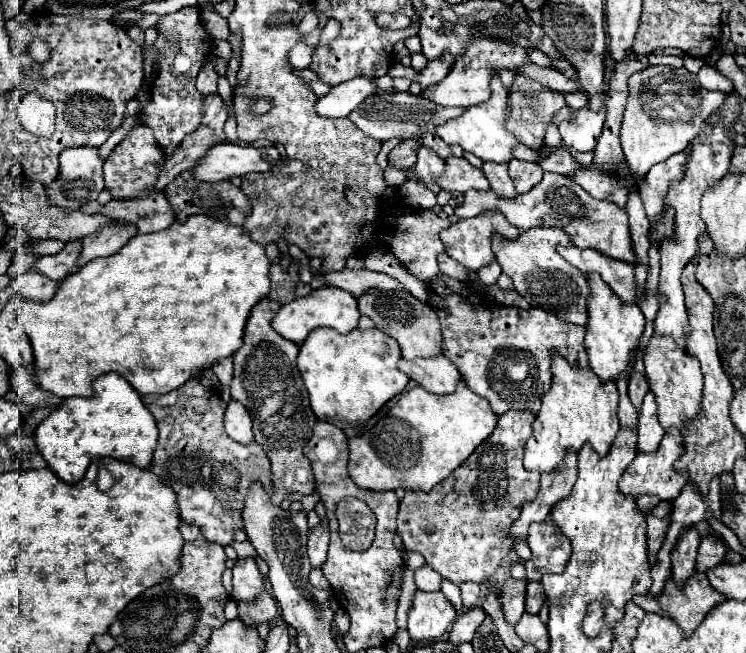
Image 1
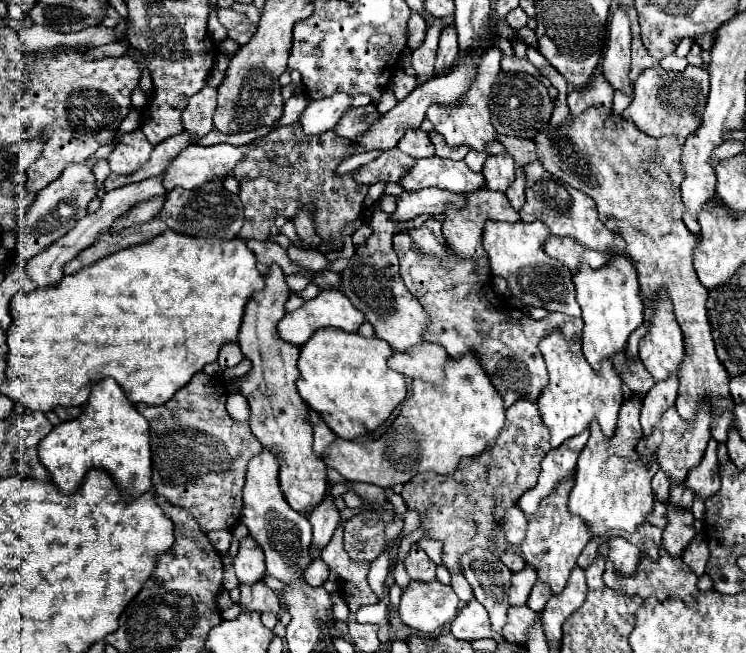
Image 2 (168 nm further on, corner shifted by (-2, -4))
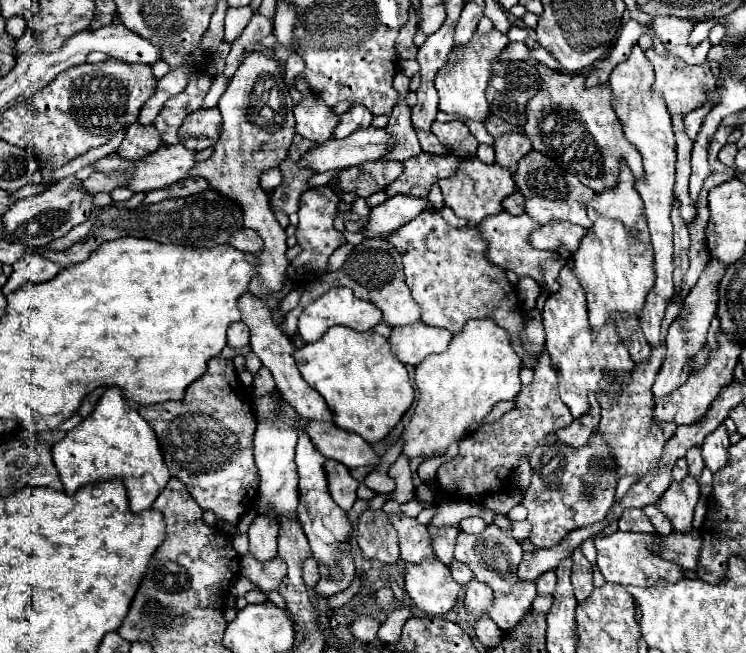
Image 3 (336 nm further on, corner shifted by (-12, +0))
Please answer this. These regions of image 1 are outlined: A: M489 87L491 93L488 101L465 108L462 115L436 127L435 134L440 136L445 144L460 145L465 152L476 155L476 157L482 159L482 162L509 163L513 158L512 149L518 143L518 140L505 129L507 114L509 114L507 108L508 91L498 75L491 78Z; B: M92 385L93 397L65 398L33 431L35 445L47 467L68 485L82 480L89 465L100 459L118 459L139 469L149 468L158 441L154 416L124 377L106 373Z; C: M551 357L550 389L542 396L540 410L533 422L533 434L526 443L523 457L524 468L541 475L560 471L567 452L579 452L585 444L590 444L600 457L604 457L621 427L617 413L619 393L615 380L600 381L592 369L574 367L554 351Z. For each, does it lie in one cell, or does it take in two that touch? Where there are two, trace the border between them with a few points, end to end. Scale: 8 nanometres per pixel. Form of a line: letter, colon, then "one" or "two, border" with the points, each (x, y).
A: one
B: one
C: one

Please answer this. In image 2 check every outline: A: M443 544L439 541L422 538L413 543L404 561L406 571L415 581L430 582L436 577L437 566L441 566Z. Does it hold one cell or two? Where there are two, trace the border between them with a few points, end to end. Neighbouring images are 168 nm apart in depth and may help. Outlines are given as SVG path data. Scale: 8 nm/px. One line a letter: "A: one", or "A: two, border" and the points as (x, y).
A: two, border (417, 543), (426, 554), (437, 565)

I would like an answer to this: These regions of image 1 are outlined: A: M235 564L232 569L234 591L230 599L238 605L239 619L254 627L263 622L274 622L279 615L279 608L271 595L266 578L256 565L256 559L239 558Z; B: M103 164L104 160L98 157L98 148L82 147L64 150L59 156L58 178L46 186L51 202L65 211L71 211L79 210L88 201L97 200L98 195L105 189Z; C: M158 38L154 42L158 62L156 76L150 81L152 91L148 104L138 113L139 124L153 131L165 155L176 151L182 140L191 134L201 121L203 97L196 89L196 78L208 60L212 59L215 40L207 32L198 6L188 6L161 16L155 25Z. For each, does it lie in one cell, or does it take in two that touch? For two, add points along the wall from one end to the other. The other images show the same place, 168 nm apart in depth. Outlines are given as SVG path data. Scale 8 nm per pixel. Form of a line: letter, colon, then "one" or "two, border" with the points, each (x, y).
A: two, border (268, 589), (263, 590), (250, 602), (236, 602)
B: one
C: one

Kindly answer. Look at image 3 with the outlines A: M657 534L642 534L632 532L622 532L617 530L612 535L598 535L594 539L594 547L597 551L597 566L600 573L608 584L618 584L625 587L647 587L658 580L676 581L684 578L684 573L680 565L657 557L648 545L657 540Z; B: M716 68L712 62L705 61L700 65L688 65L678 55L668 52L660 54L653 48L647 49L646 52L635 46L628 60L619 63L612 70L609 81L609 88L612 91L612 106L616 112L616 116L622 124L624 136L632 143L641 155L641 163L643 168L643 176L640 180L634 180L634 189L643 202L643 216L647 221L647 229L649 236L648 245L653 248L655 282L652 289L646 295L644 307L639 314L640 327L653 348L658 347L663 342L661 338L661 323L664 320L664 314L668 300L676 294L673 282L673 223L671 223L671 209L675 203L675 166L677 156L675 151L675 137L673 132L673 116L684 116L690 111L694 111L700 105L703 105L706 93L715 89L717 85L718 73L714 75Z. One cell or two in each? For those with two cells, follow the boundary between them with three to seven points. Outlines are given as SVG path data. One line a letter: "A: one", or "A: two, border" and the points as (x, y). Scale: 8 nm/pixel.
A: one
B: two, border (645, 52), (654, 74), (652, 91), (660, 96), (671, 117)

